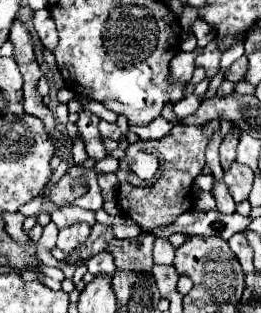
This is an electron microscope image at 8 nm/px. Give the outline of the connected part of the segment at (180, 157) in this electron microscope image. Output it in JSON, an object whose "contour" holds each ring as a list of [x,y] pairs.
{"contour":[[[210,121],[206,129],[200,127],[188,127],[188,125],[174,125],[168,135],[164,135],[160,141],[156,141],[156,151],[160,151],[162,157],[162,173],[154,183],[148,183],[146,187],[134,187],[120,179],[120,191],[116,195],[122,211],[140,225],[142,231],[152,231],[156,227],[166,227],[174,223],[174,219],[194,207],[192,197],[192,181],[204,167],[204,149],[208,145],[210,135],[220,127],[218,121]]]}

